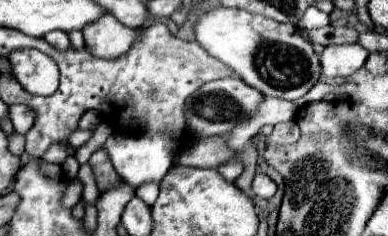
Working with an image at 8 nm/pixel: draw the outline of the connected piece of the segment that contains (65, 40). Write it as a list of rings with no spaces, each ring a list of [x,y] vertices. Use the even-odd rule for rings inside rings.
[[[53,31],[53,33],[47,33],[45,35],[45,41],[49,41],[49,43],[53,43],[55,47],[59,47],[59,49],[67,49],[71,43],[69,43],[69,37],[65,35],[65,33],[61,33],[61,31]]]

